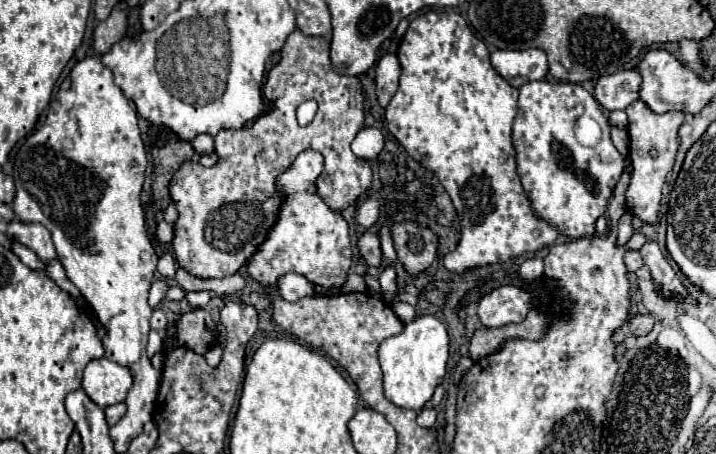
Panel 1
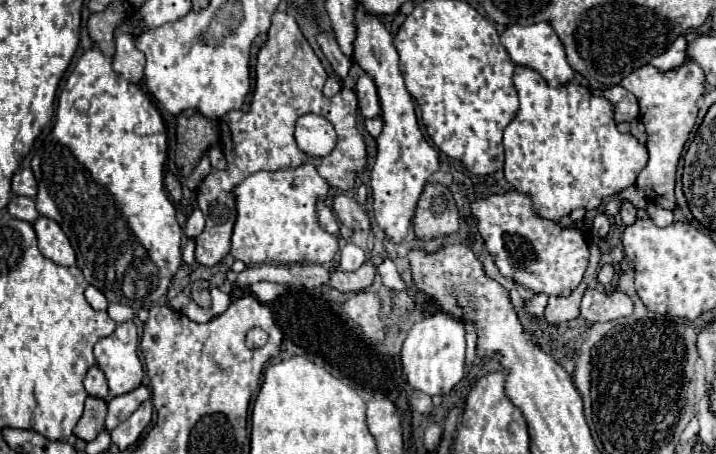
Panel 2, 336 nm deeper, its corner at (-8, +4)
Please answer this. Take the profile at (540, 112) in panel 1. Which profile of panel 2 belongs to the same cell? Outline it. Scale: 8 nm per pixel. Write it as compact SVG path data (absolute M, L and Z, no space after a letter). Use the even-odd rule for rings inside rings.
M521 65L515 67L513 81L519 93L519 113L503 133L505 179L517 191L529 195L533 209L541 219L561 221L579 207L587 211L597 209L605 197L617 195L635 183L639 171L647 165L647 149L633 135L617 131L613 119L615 107L609 99L595 95L587 85L567 83L563 87L549 87L537 71Z

